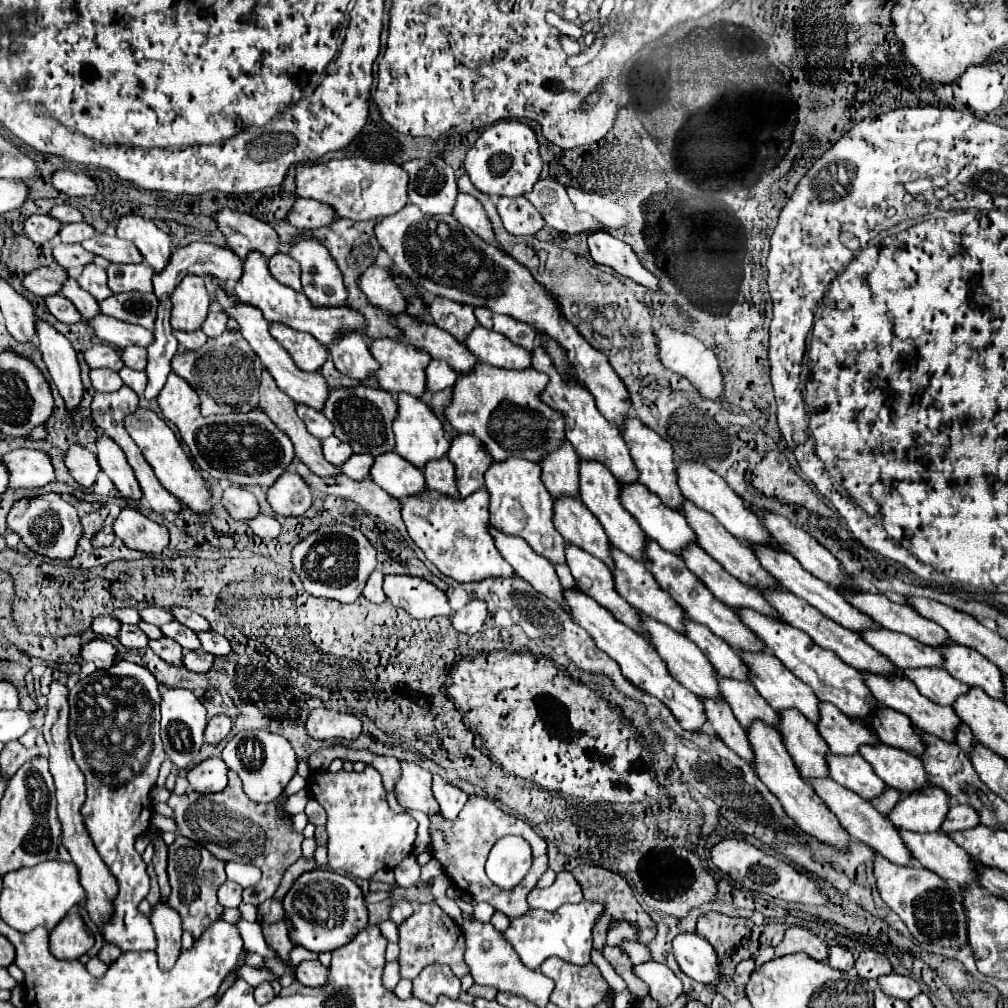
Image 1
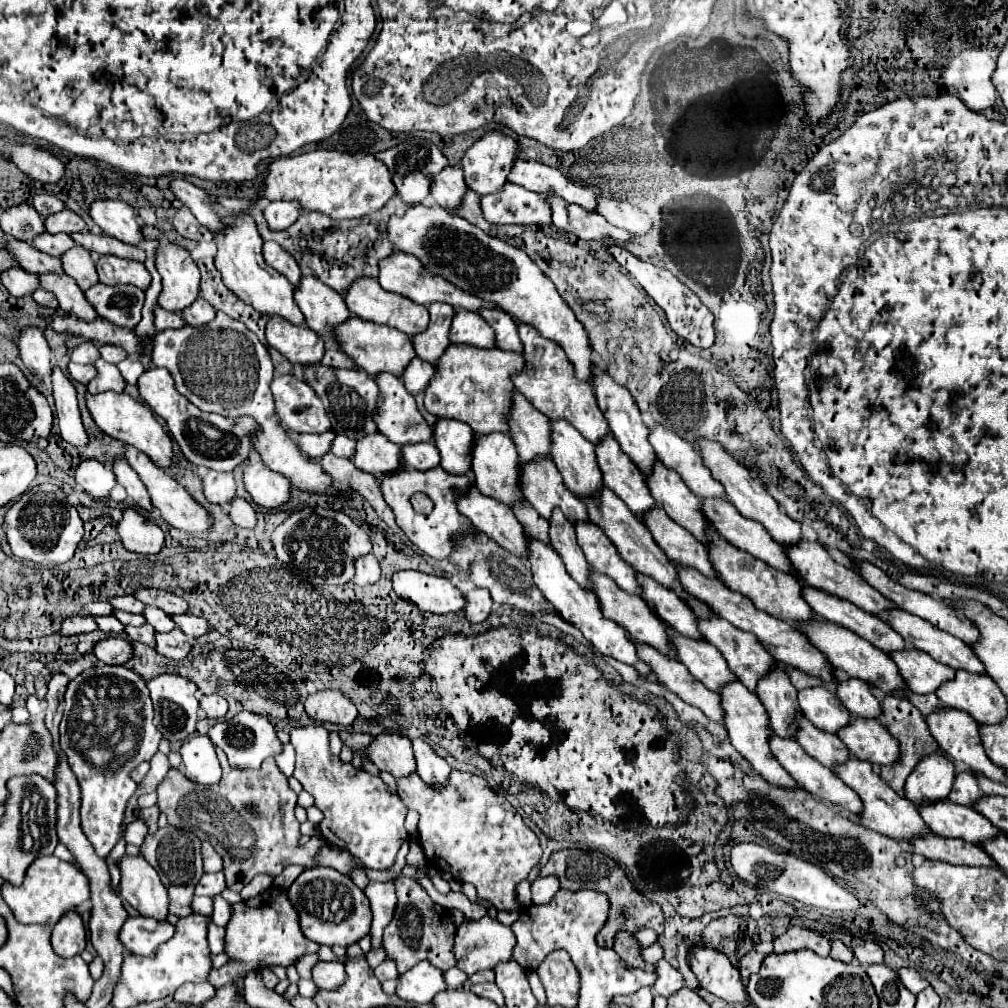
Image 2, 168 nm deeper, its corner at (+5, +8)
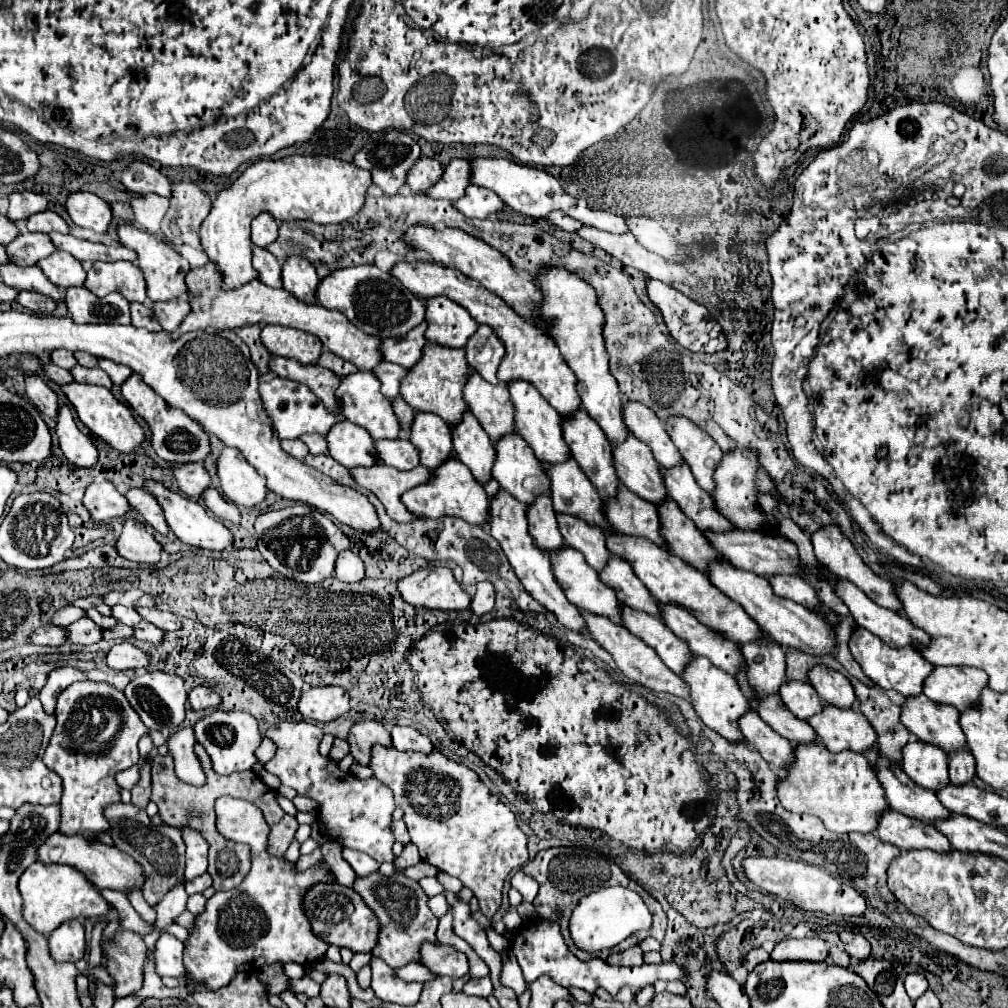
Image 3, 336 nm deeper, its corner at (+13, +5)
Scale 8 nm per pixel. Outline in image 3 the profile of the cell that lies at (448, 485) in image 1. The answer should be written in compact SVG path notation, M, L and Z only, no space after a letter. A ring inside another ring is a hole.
M393 438L393 440L373 440L373 442L375 442L377 458L383 464L393 466L397 470L405 470L405 462L407 462L407 470L419 466L419 452L409 440Z

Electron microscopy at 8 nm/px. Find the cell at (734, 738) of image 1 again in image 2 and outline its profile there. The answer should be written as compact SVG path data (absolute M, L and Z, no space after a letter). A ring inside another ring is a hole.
M637 643L639 657L651 665L655 677L659 683L663 683L669 691L679 695L685 703L701 709L711 721L715 723L725 723L725 711L721 711L721 699L719 693L709 691L703 683L697 683L689 671L685 671L683 663L677 663L673 659L667 659L653 647L645 647L643 643Z

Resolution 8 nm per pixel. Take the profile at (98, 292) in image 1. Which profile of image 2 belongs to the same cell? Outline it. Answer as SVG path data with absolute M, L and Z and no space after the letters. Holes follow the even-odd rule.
M75 245L73 249L69 249L61 257L61 261L63 261L65 273L69 277L73 277L83 291L87 291L89 287L93 287L93 285L99 283L97 271L95 271L95 263L93 263L93 259L91 259L91 255L89 255L87 249Z

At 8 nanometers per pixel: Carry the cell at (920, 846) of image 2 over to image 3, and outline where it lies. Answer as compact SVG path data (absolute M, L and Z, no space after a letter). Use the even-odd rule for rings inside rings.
M891 808L881 814L877 834L883 842L889 842L901 850L911 848L929 848L935 852L951 850L949 840L933 826L921 826L921 822L913 822L913 818L905 818L905 814L897 814Z

